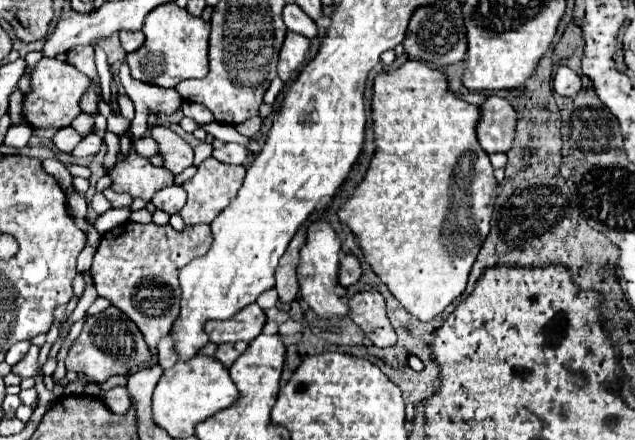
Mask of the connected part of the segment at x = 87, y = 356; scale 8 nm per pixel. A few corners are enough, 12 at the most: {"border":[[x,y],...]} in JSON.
{"border":[[115,306],[87,316],[65,366],[93,382],[151,360]]}

